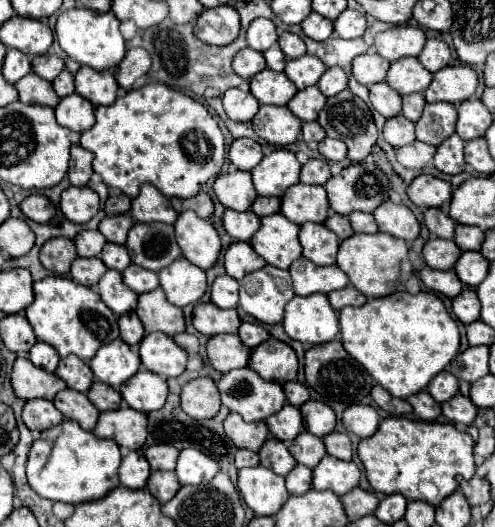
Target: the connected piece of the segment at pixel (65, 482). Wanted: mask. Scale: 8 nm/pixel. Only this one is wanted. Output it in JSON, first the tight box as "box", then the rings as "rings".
{"box":[26,420,120,504],"rings":[[[64,420],[58,426],[56,442],[50,450],[46,464],[36,472],[36,442],[32,444],[26,474],[32,488],[46,496],[48,500],[80,504],[82,500],[96,500],[108,494],[108,490],[116,488],[118,482],[118,466],[120,466],[120,450],[114,440],[100,440],[92,432],[82,430],[74,420]]]}

